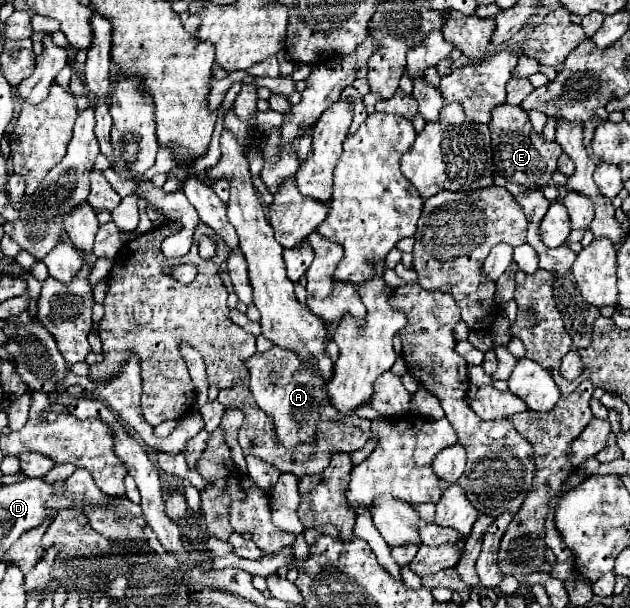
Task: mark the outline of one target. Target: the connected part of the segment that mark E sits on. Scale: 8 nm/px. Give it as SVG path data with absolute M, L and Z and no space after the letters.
M503 102L493 108L491 122L491 146L493 146L493 162L495 162L495 184L507 188L511 194L523 194L527 190L545 188L551 182L551 176L557 170L557 158L561 156L561 146L557 142L547 142L541 134L537 134L529 122L529 114L519 106L511 106Z

